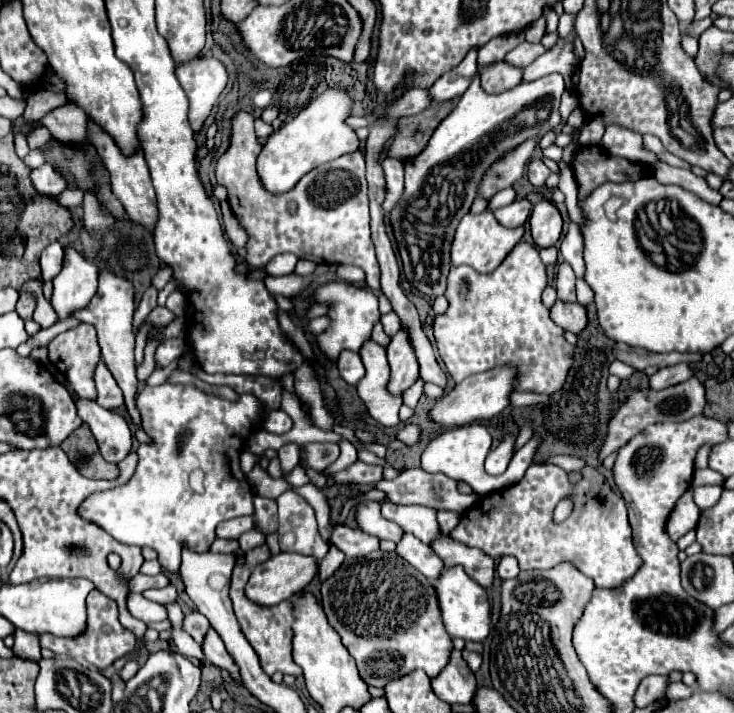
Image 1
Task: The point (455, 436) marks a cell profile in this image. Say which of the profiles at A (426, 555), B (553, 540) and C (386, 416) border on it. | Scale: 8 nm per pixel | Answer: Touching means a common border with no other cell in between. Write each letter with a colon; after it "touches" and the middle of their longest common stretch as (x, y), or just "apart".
A: apart
B: touches (508, 485)
C: apart

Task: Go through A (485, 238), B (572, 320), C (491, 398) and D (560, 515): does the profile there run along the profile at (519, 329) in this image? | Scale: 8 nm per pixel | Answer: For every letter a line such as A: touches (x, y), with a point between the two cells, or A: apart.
A: touches (494, 269)
B: touches (555, 322)
C: touches (493, 368)
D: apart

